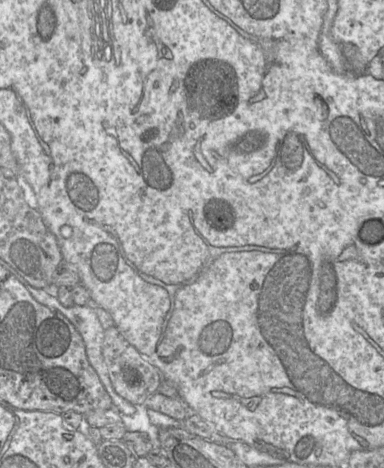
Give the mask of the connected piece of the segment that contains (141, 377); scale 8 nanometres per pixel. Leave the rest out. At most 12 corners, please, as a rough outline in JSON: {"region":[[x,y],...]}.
{"region":[[114,325],[102,355],[116,393],[141,405],[162,376]]}

